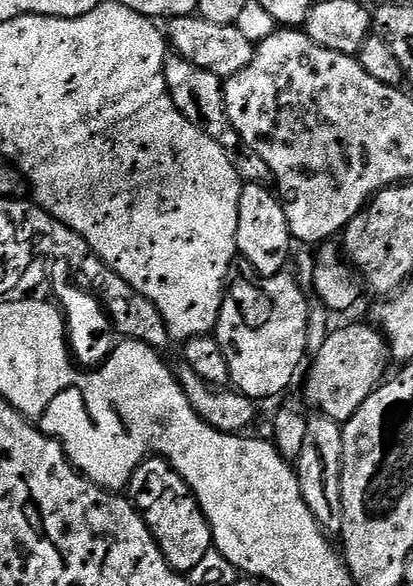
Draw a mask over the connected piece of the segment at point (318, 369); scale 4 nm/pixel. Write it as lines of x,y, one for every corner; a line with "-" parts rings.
341,326
334,329
323,340
323,344
312,355
309,379
305,382
304,401
313,405
314,411
326,414
342,424
349,421
355,412
386,381
385,369
391,366
391,355
380,330
369,326

